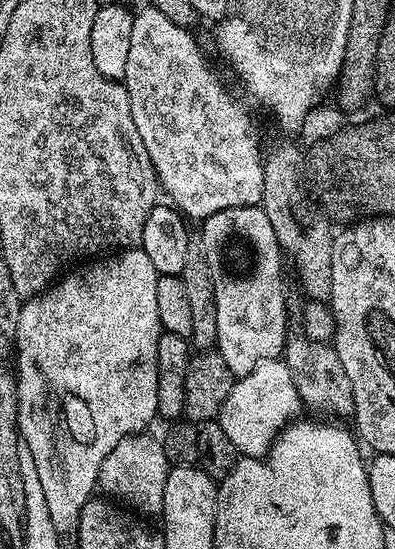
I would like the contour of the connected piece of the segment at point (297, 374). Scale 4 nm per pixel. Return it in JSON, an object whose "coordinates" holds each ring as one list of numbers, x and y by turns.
{"coordinates":[[292,334,284,342,282,359,293,375,294,386,305,409,313,408,324,418,351,417,355,413,350,378,346,378,346,370,342,370,342,362,338,362,338,354,331,343,314,342,303,334]]}

